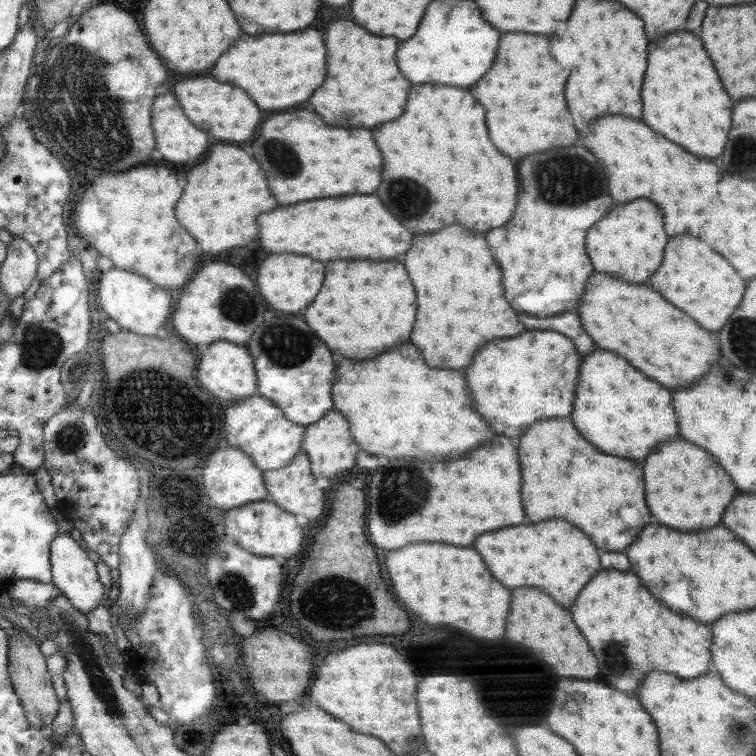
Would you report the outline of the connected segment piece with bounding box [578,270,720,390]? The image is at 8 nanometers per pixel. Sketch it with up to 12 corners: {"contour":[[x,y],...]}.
{"contour":[[595,270],[584,330],[669,390],[718,342],[648,284]]}

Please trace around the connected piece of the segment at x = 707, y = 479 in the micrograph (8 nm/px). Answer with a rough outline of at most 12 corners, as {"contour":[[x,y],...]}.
{"contour":[[682,437],[644,460],[646,502],[682,532],[716,526],[736,486]]}

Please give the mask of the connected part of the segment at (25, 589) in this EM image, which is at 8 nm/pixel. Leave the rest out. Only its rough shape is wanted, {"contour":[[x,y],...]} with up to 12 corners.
{"contour":[[24,579],[8,593],[16,603],[48,610],[60,590],[54,583]]}

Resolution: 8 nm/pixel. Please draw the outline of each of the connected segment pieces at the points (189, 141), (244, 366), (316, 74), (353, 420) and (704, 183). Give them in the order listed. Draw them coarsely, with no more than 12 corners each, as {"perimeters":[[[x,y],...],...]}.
{"perimeters":[[[172,94],[154,100],[158,152],[198,162],[208,134],[192,126]],[[219,340],[204,347],[198,380],[218,398],[257,394],[253,355]],[[322,32],[250,36],[212,74],[282,110],[326,78]],[[404,342],[342,360],[368,454],[456,460],[492,438],[462,372]],[[602,116],[580,142],[618,204],[650,198],[670,236],[716,194],[720,168],[640,120]]]}

